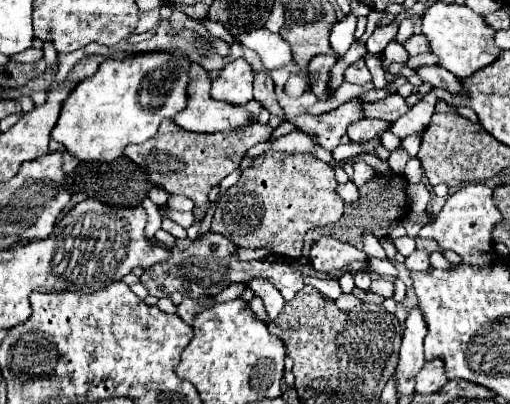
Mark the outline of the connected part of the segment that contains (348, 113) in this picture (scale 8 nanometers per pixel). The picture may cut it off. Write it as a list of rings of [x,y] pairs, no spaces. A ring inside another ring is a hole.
[[[354,97],[330,113],[322,113],[322,115],[306,113],[294,119],[292,123],[304,133],[316,135],[318,143],[324,149],[334,151],[340,145],[340,137],[346,133],[348,125],[362,119],[362,115],[364,115],[364,101],[360,97]]]

